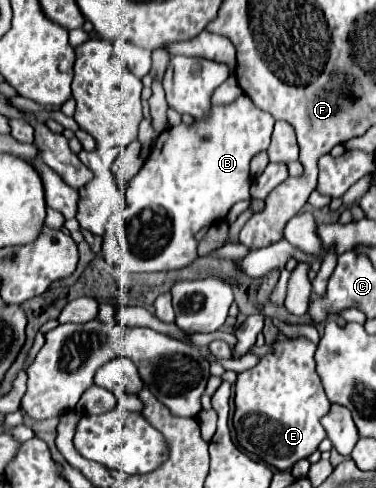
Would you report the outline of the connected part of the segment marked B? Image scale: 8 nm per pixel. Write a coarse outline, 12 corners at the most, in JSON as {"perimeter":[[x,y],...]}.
{"perimeter":[[248,95],[166,129],[108,219],[128,273],[198,257],[250,199],[272,115]]}

